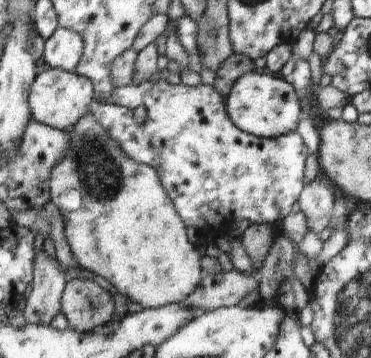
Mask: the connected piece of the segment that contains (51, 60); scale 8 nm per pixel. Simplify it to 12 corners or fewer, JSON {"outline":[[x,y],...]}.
{"outline":[[58,26],[43,47],[47,67],[75,73],[84,40]]}

